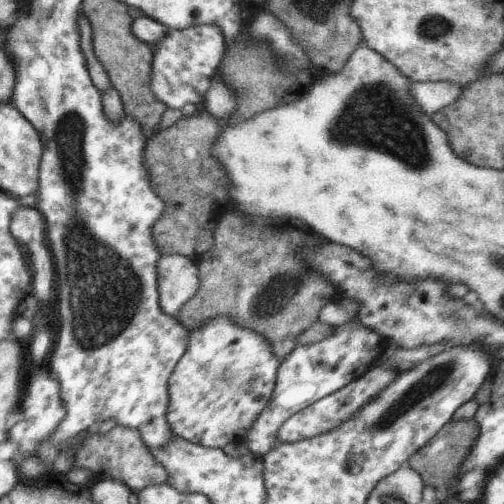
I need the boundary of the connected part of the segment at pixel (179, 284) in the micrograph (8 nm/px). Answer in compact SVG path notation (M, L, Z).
M162 255L158 266L160 303L166 314L176 317L199 287L197 262L184 255Z

